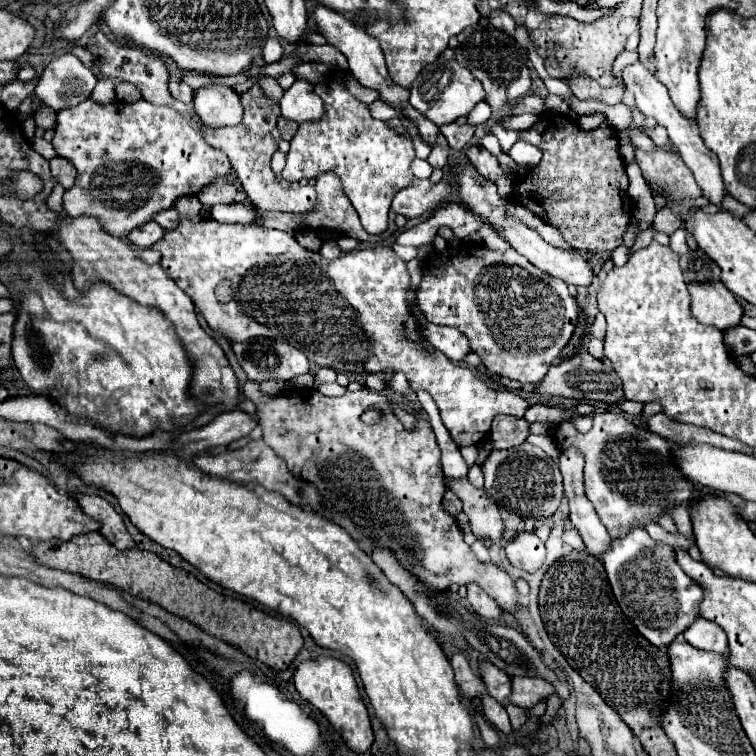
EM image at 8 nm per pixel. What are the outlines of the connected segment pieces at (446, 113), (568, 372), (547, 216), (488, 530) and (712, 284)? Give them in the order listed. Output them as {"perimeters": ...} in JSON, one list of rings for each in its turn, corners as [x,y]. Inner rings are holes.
{"perimeters":[[[[443,56],[437,58],[435,62],[427,64],[419,76],[415,78],[413,86],[411,86],[411,96],[409,96],[409,104],[423,114],[425,118],[429,118],[431,122],[435,122],[437,126],[443,124],[451,124],[455,122],[459,116],[467,116],[469,110],[485,100],[483,94],[483,86],[479,84],[479,80],[475,80],[475,76],[471,76],[471,72],[463,66],[459,66],[455,60],[445,60]]],[[[581,348],[577,354],[573,354],[571,358],[563,360],[559,364],[551,364],[549,372],[539,382],[537,392],[545,392],[551,396],[563,396],[563,398],[575,398],[575,400],[583,400],[583,402],[605,402],[605,404],[615,404],[619,398],[623,398],[623,388],[621,388],[619,376],[613,370],[607,372],[603,368],[601,360],[593,358],[587,352],[587,348]]],[[[549,112],[549,114],[541,114],[541,116],[549,116],[549,118],[541,118],[533,128],[521,132],[519,138],[525,140],[525,142],[529,142],[529,144],[535,144],[535,146],[543,152],[543,158],[541,158],[539,166],[535,166],[531,172],[527,172],[525,178],[519,178],[519,180],[515,182],[513,200],[519,202],[519,204],[523,204],[523,206],[527,206],[527,208],[529,208],[533,214],[537,214],[543,222],[559,228],[561,234],[563,234],[563,238],[565,238],[573,248],[587,250],[587,252],[603,252],[603,250],[613,250],[613,248],[617,248],[617,246],[621,244],[621,236],[623,236],[623,232],[625,232],[625,228],[627,228],[627,224],[629,224],[629,220],[631,220],[631,198],[629,198],[629,194],[627,194],[629,180],[627,180],[627,174],[625,174],[625,162],[623,162],[623,158],[621,158],[619,152],[617,152],[619,142],[617,142],[617,132],[615,132],[615,128],[611,128],[609,124],[601,124],[601,126],[595,128],[595,130],[583,132],[583,130],[579,130],[579,126],[577,126],[575,122],[569,122],[567,118],[563,118],[563,116],[559,116],[559,114]]],[[[467,478],[459,482],[447,482],[447,488],[451,488],[461,498],[463,512],[469,518],[471,532],[477,538],[487,538],[493,544],[499,544],[503,540],[505,524],[495,502],[485,498],[485,494],[477,490]]],[[[693,250],[687,256],[681,256],[681,270],[691,294],[691,314],[707,326],[715,326],[721,332],[739,326],[741,316],[743,316],[743,308],[739,304],[739,300],[735,298],[735,294],[723,284],[721,280],[721,268],[703,252],[703,250]]]]}

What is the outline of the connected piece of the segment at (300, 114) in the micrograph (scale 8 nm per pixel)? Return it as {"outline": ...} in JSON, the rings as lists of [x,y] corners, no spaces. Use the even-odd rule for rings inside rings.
{"outline":[[[295,80],[295,84],[285,90],[285,96],[281,98],[281,114],[283,118],[297,124],[317,122],[325,116],[325,104],[313,92],[313,86],[309,82]]]}

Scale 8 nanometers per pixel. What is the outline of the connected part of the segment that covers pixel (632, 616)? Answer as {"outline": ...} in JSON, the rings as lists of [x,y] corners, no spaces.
{"outline":[[[631,530],[627,536],[615,538],[603,554],[603,566],[625,616],[657,648],[667,650],[697,620],[701,588],[675,562],[675,548],[653,542],[645,530]]]}

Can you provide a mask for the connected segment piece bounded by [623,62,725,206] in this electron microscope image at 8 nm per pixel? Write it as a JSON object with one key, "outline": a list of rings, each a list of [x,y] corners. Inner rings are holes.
{"outline":[[[631,64],[623,68],[623,84],[625,88],[635,96],[635,106],[645,114],[645,116],[653,116],[657,120],[659,126],[667,128],[669,132],[669,140],[671,144],[679,150],[683,162],[691,168],[699,188],[703,190],[703,196],[709,198],[713,204],[721,206],[721,200],[725,196],[725,188],[723,188],[723,180],[721,180],[721,172],[719,172],[719,160],[717,156],[703,144],[703,138],[699,136],[697,124],[693,120],[687,120],[671,102],[667,88],[663,84],[659,84],[659,80],[655,80],[655,76],[643,66],[643,64]]]}

